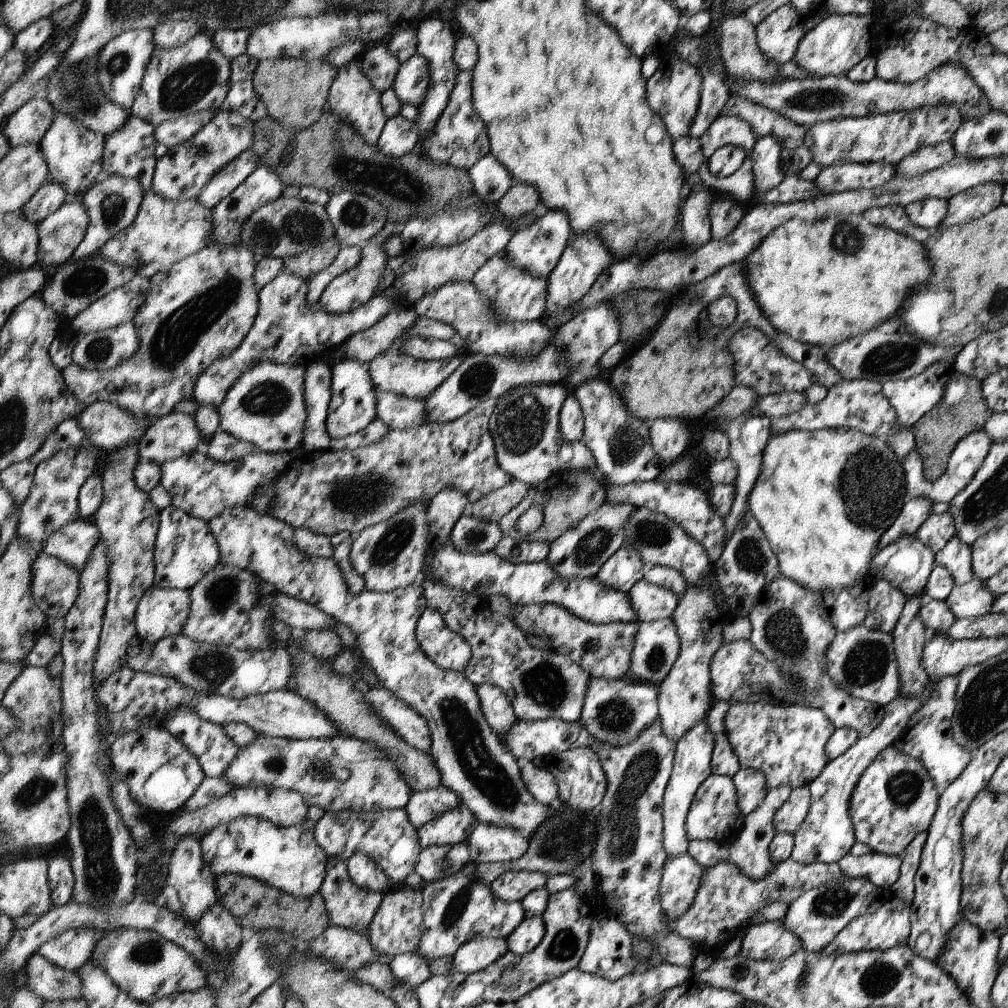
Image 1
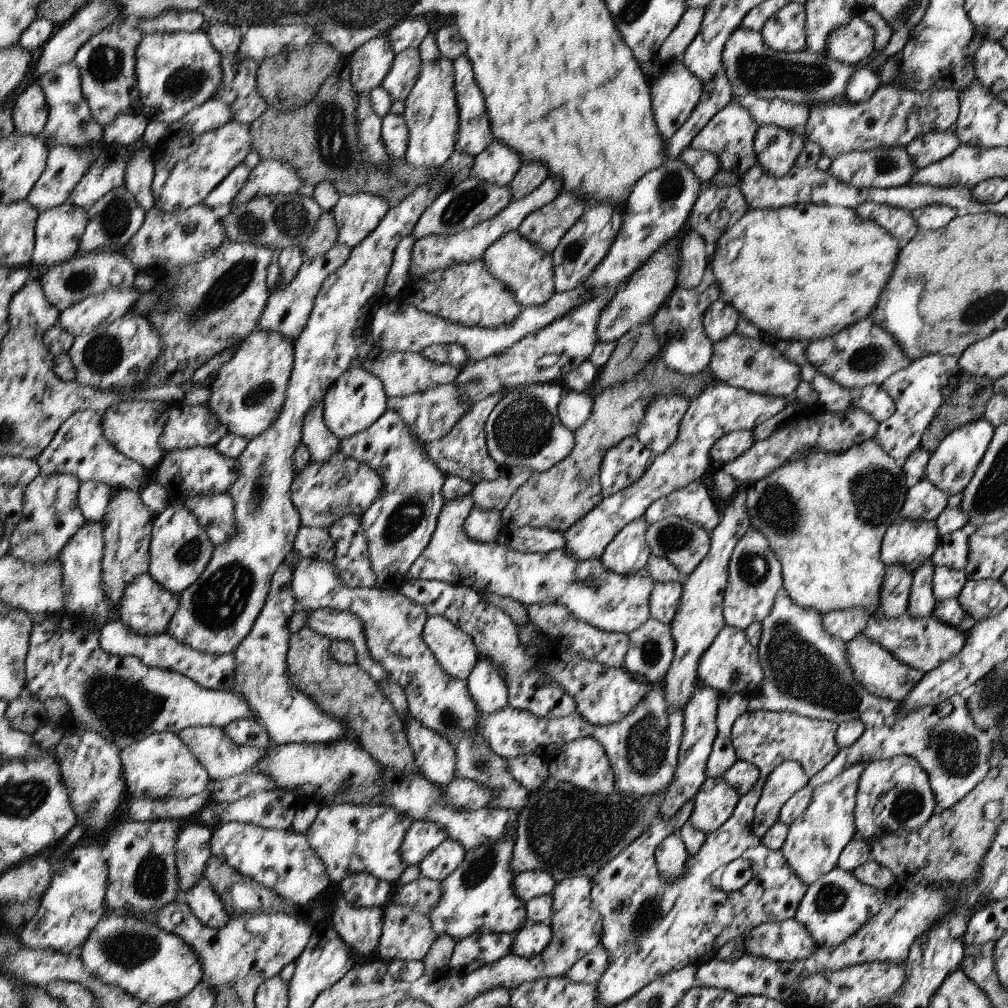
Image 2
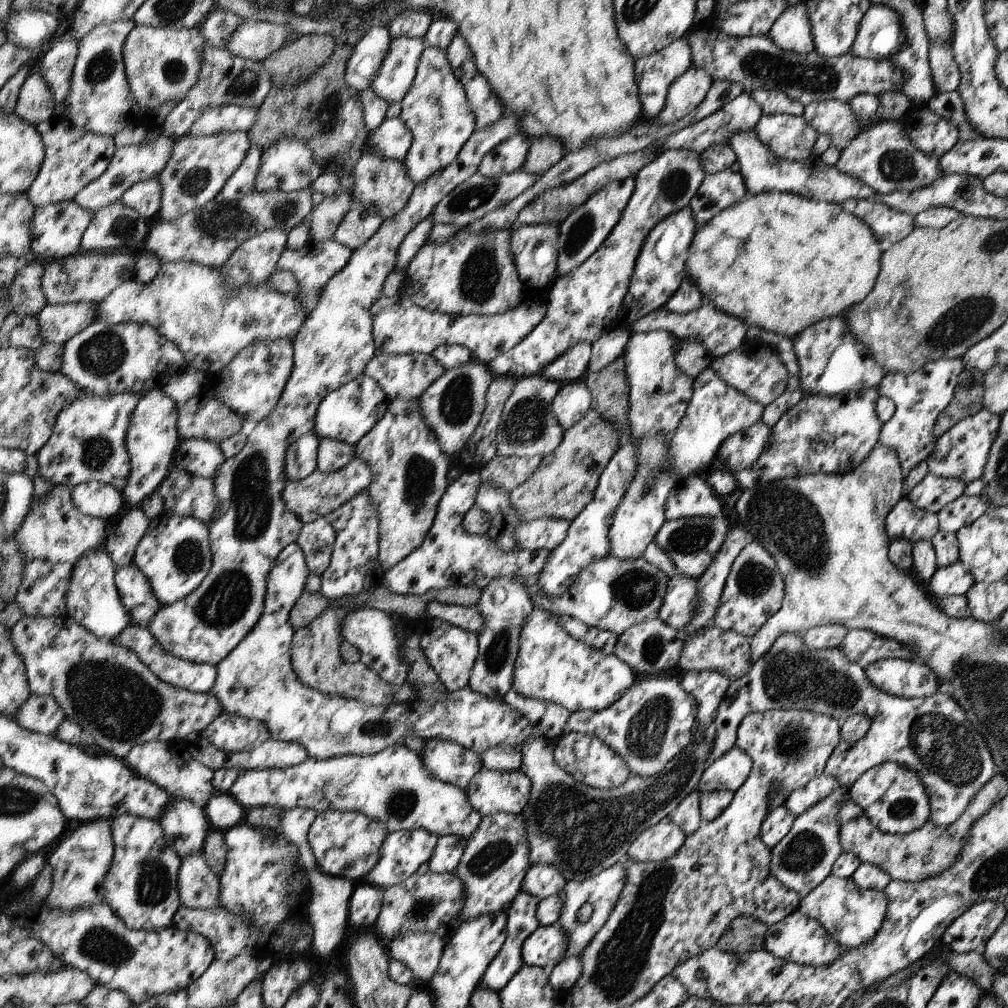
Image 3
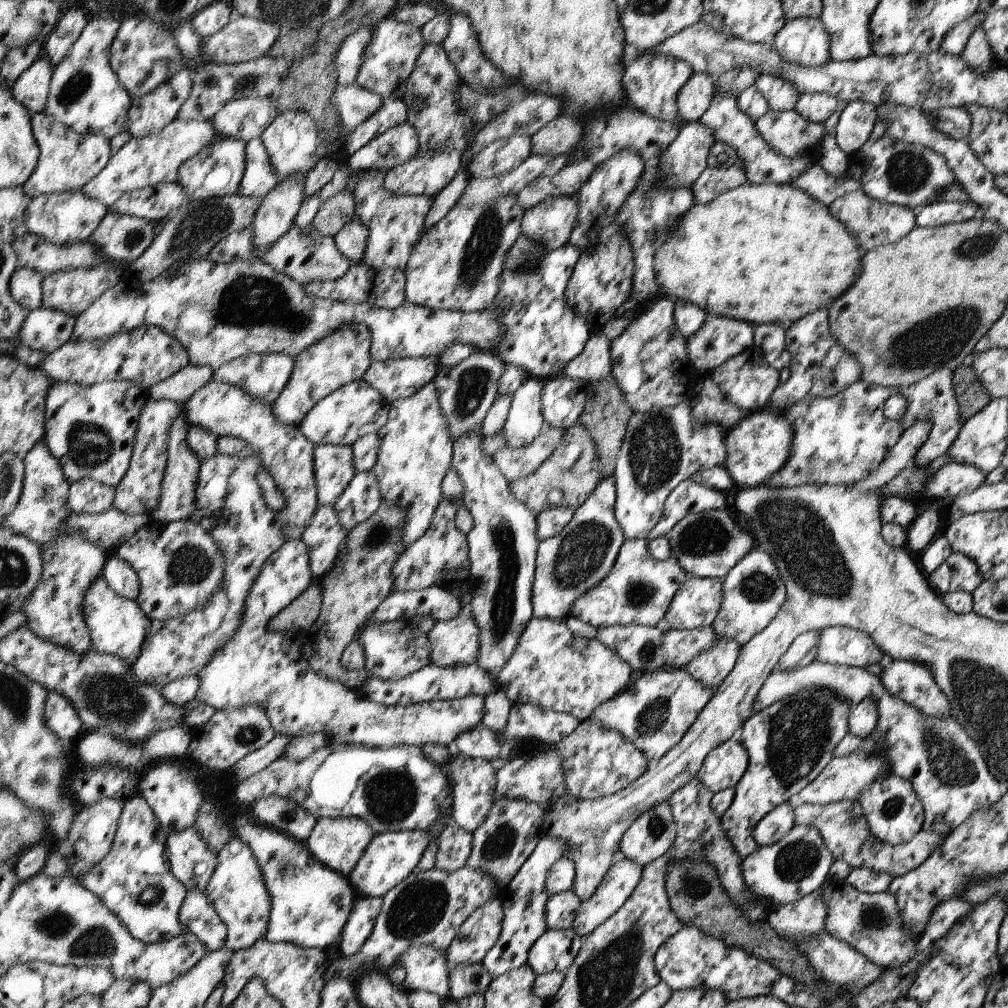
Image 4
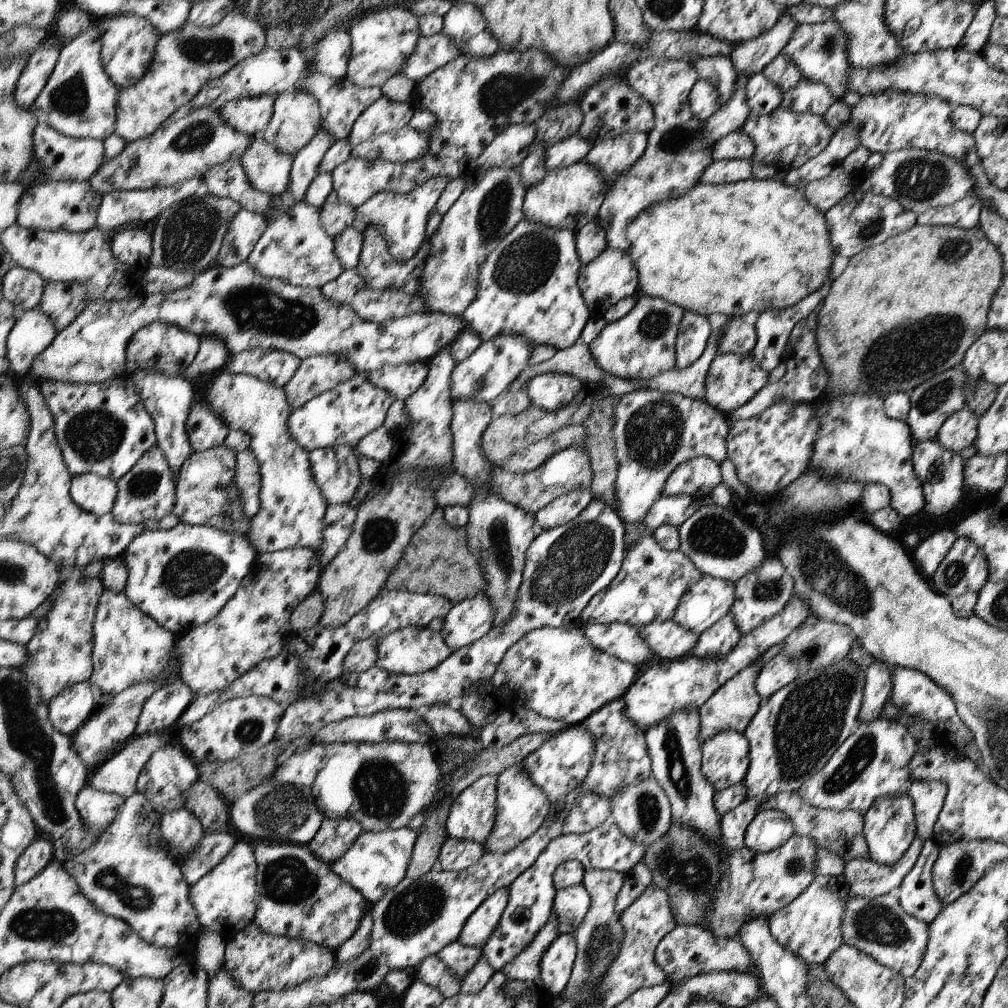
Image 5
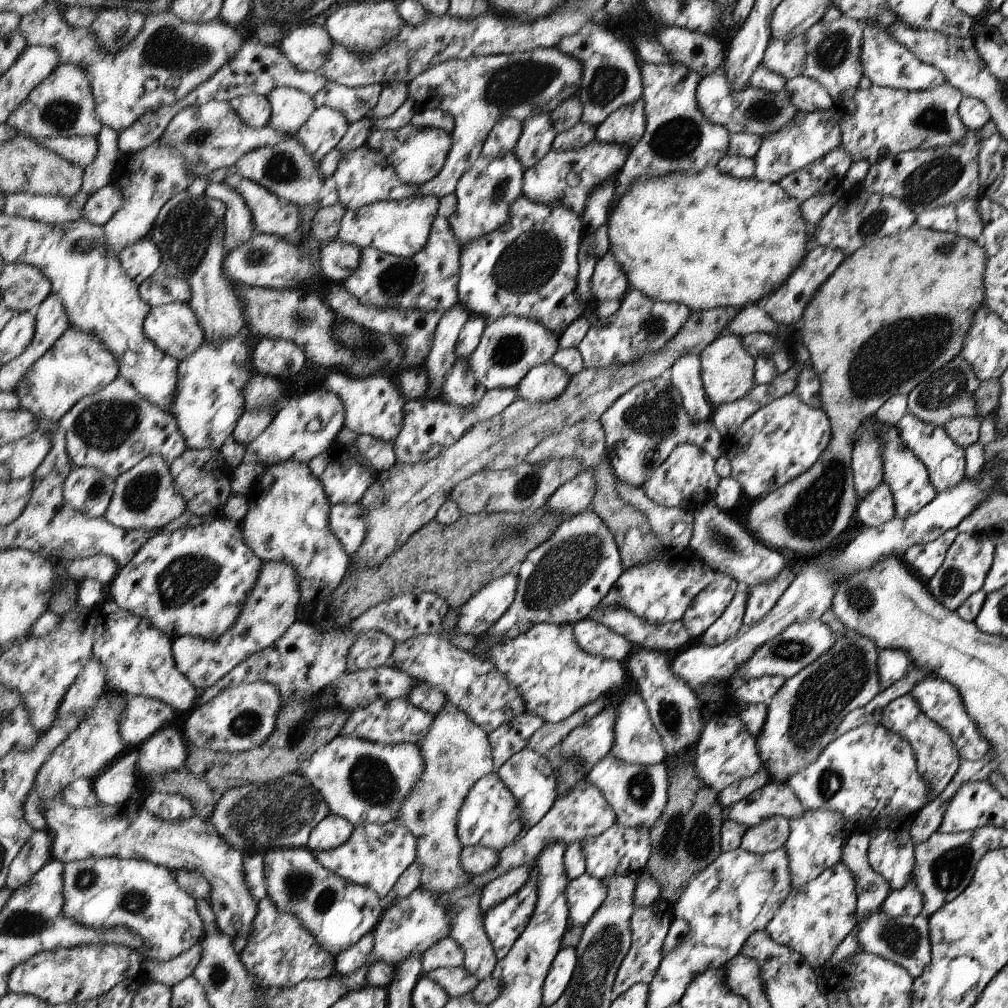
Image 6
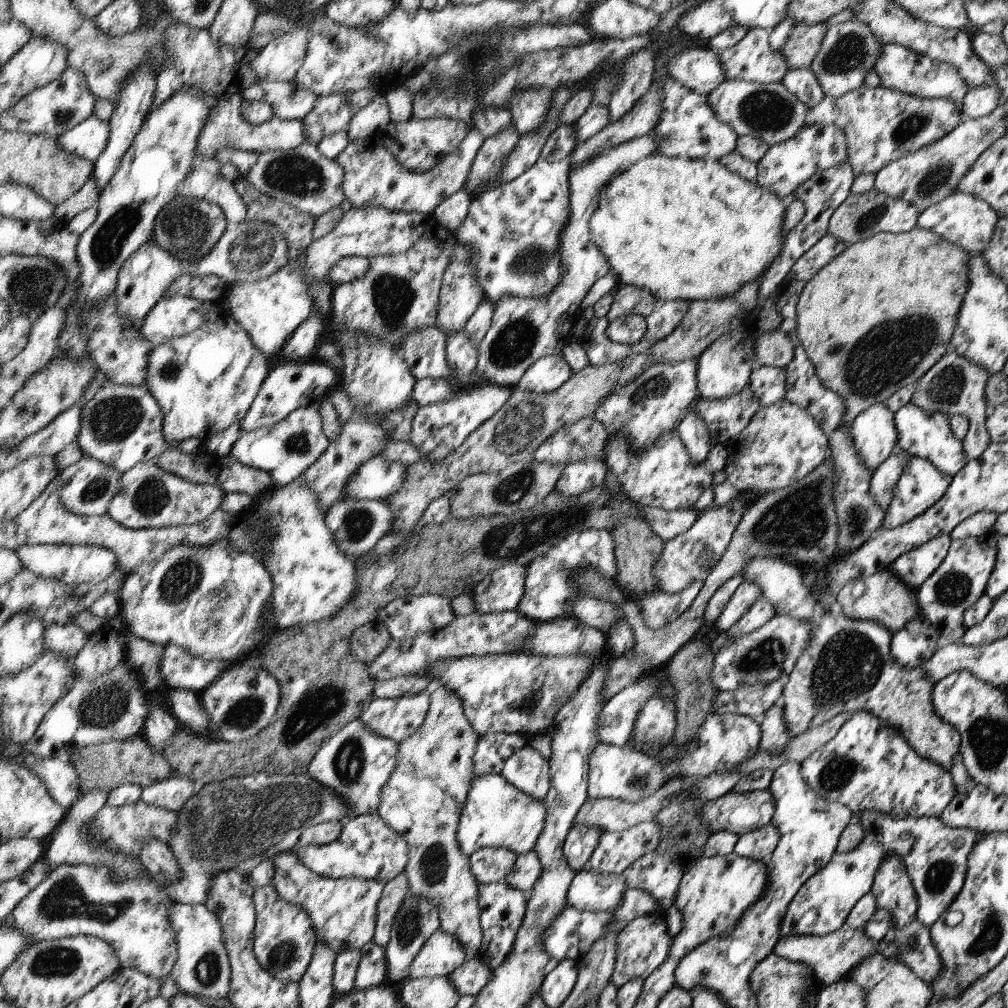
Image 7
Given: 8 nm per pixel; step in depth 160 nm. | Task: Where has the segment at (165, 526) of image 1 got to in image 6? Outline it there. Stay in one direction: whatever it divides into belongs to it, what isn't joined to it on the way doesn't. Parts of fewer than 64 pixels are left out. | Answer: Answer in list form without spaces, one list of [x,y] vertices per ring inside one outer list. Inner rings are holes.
[[[222,516],[214,520],[174,530],[158,530],[139,552],[123,567],[112,586],[112,597],[121,607],[147,618],[173,640],[184,635],[205,639],[219,639],[242,612],[246,601],[254,589],[262,572],[263,560],[249,547],[243,538],[242,523]]]

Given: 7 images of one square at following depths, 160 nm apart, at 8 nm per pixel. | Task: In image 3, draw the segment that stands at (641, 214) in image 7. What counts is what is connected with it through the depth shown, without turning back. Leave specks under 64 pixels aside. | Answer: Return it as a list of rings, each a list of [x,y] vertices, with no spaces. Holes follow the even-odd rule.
[[[778,191],[762,193],[761,195],[747,193],[742,201],[732,205],[730,209],[720,212],[712,221],[708,221],[706,225],[697,229],[689,250],[688,261],[685,263],[685,276],[688,275],[699,286],[705,303],[711,300],[716,307],[726,314],[742,319],[748,327],[758,326],[758,328],[764,328],[764,330],[783,334],[793,339],[804,329],[816,325],[824,318],[845,315],[850,306],[868,298],[868,294],[872,292],[876,282],[878,282],[884,251],[885,245],[876,238],[876,234],[873,233],[867,223],[855,214],[844,210],[840,203],[817,201],[799,194]]]

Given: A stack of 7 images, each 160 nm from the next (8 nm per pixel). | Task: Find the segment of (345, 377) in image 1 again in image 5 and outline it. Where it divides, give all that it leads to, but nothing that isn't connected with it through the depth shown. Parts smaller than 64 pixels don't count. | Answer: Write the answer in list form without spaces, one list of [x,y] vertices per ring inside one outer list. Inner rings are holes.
[[[358,373],[350,381],[311,398],[300,409],[291,411],[288,432],[308,452],[338,445],[354,447],[363,436],[383,426],[396,399],[387,390],[374,386],[366,375]]]

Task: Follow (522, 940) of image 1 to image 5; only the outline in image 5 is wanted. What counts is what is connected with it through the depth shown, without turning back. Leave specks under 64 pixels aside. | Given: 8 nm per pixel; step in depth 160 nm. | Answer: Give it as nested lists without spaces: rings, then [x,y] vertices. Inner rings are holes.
[[[560,933],[540,959],[540,976],[544,993],[560,995],[568,984],[577,955],[573,934]]]

